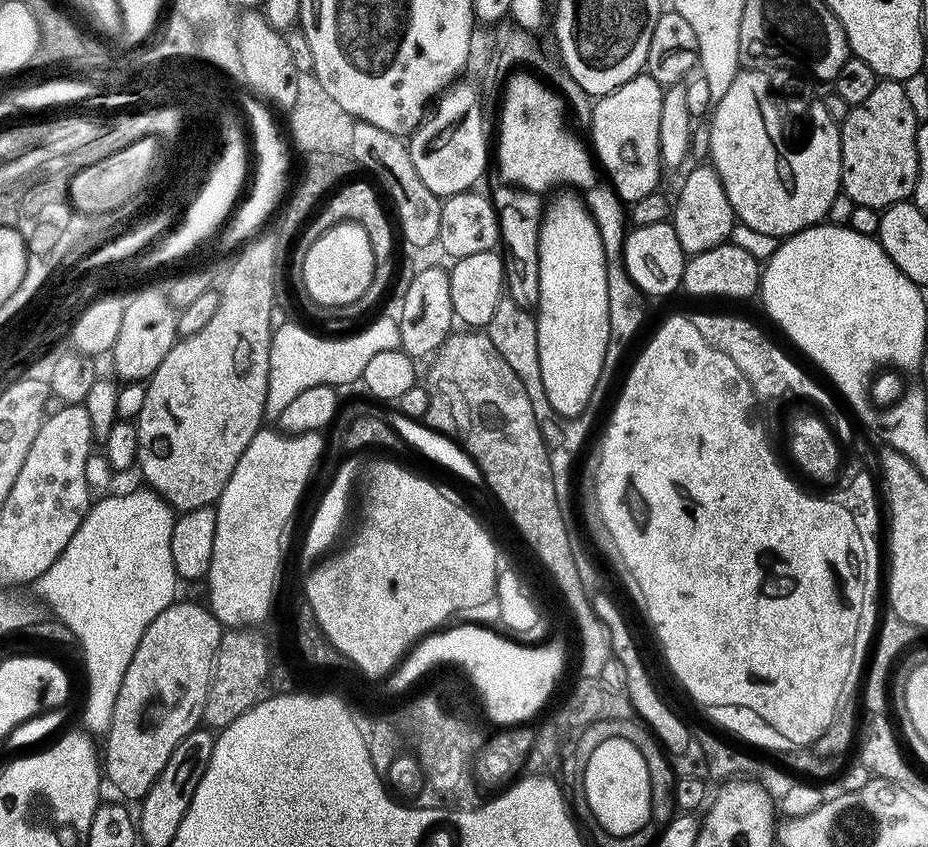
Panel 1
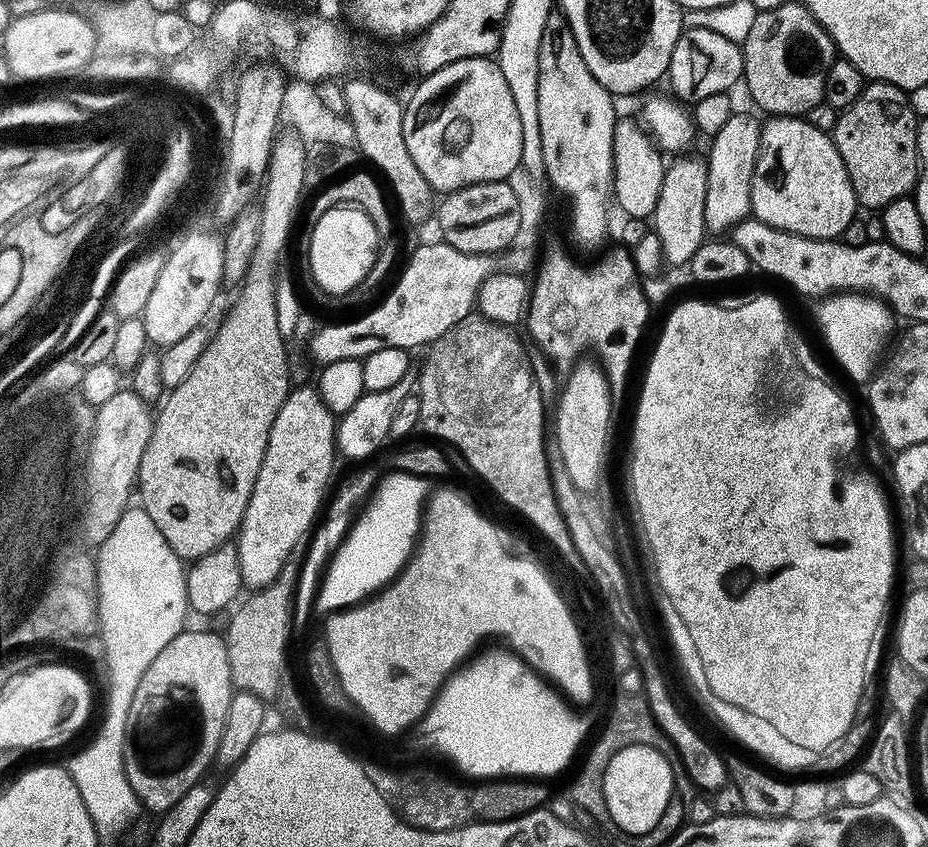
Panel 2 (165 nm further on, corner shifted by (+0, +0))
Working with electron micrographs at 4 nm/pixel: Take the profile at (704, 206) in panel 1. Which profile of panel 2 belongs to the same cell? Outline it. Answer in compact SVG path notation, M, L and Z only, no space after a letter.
M740 110L733 111L726 124L711 137L710 150L706 155L707 188L703 210L705 231L714 236L731 231L733 225L749 219L752 210L752 179L758 158L761 121Z

